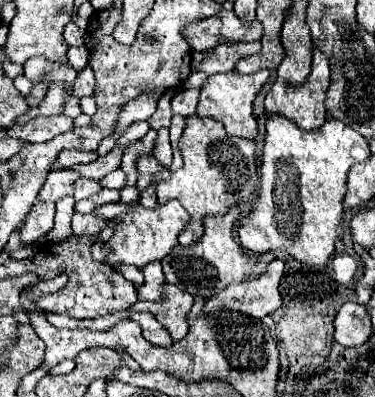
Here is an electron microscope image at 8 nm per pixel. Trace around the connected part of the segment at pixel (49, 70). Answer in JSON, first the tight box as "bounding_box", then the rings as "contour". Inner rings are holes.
{"bounding_box":[25,58,77,84],"contour":[[[31,58],[25,66],[25,78],[31,80],[33,84],[39,82],[63,82],[63,84],[73,84],[77,78],[77,72],[73,66],[61,66],[61,64],[51,64],[43,62],[43,58]]]}

